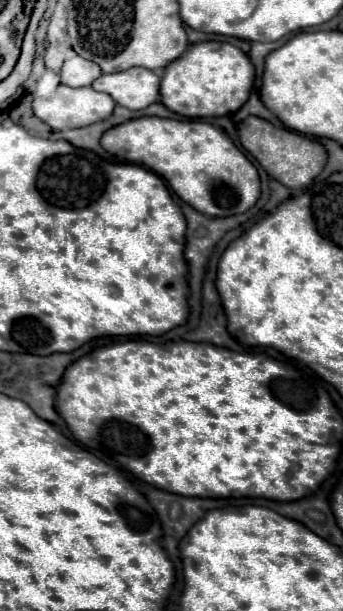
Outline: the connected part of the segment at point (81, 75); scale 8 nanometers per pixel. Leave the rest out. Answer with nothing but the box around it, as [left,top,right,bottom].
[61,57,101,87]

